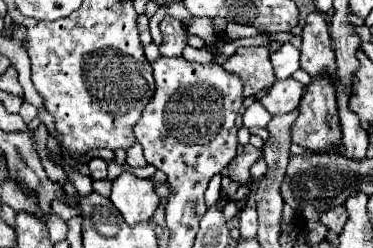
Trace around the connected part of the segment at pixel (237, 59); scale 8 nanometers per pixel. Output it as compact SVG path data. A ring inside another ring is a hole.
M263 46L239 48L225 64L225 70L235 72L245 82L245 96L255 96L259 92L267 92L275 82L273 66L269 60L269 52Z

